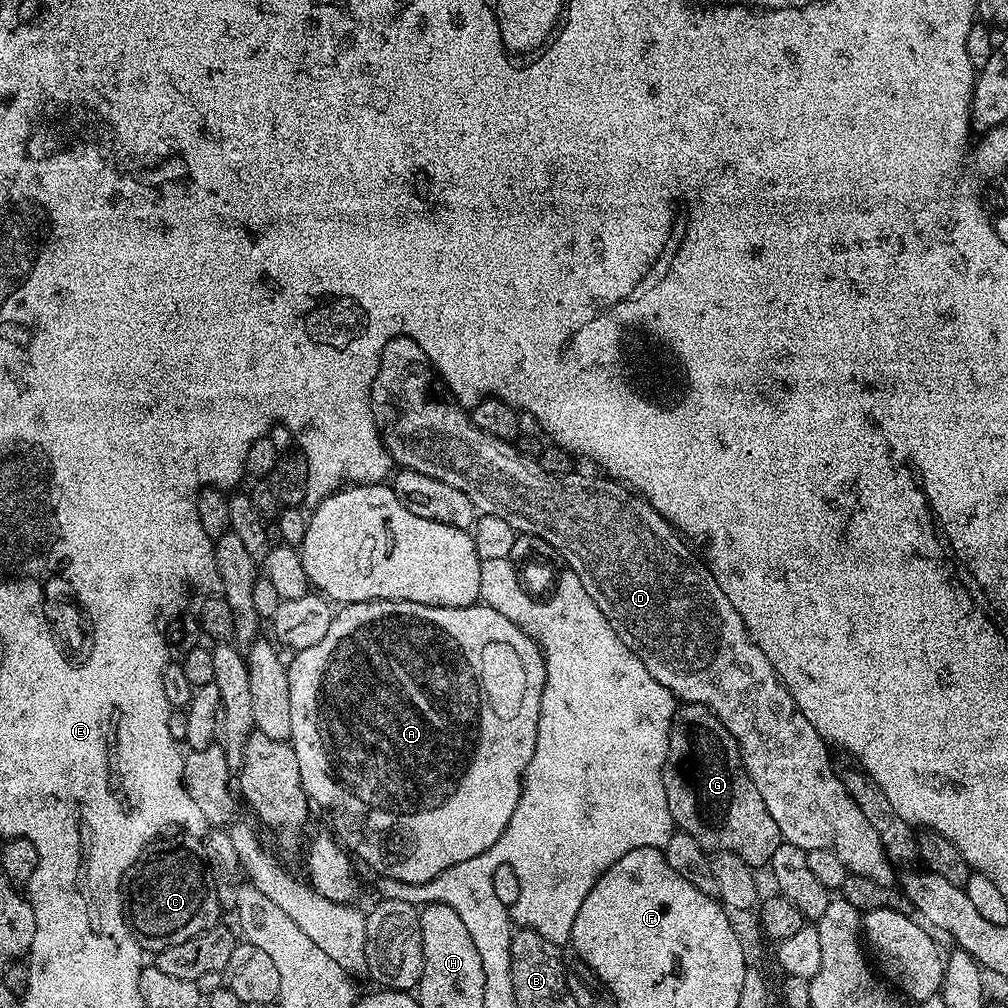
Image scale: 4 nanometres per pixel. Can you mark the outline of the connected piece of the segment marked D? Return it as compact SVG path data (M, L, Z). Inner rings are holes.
M408 392L408 404L404 404L404 416L400 418L396 416L396 420L392 420L392 424L388 424L387 440L388 444L391 444L392 452L396 453L397 465L401 469L409 468L418 474L430 474L430 478L438 478L440 482L447 482L450 486L455 486L458 490L462 490L462 494L466 494L466 498L470 498L470 502L474 502L477 513L494 518L506 518L506 522L510 522L510 526L517 534L546 538L546 542L550 542L550 546L554 546L557 557L568 563L565 565L571 572L578 574L578 578L582 582L586 594L590 594L594 606L598 606L598 610L602 610L602 614L606 614L608 625L616 631L616 637L622 638L624 647L629 648L632 655L639 658L640 664L646 666L648 673L662 686L666 686L666 690L670 690L677 701L689 704L707 704L709 710L720 719L722 726L726 726L726 730L730 730L732 737L740 744L740 757L744 763L744 769L748 771L748 777L752 779L752 784L758 790L758 794L762 794L762 802L766 802L766 810L770 810L770 818L774 818L774 822L778 822L780 835L787 843L803 848L807 853L813 852L816 848L829 848L831 852L838 854L838 858L842 858L849 873L864 875L881 886L890 887L897 883L897 869L888 859L888 855L884 853L882 838L878 838L878 830L874 830L874 826L870 826L870 821L866 819L866 814L862 814L862 810L858 810L858 802L854 802L854 798L850 798L846 786L842 786L837 769L831 768L832 760L828 757L830 748L824 737L818 734L818 730L808 721L806 714L802 714L802 710L788 692L788 687L780 681L780 676L774 670L770 658L766 654L762 654L759 643L753 640L748 633L748 628L742 622L738 610L734 610L734 606L730 606L730 598L726 598L726 594L722 594L722 586L718 586L718 582L707 564L685 543L680 533L662 518L662 514L658 514L651 508L643 496L611 478L601 478L599 475L596 477L579 476L579 474L571 476L550 474L546 470L542 470L539 459L522 455L517 450L515 443L499 440L478 430L478 426L472 424L469 413L465 409L454 410L437 404L422 406L418 392Z

